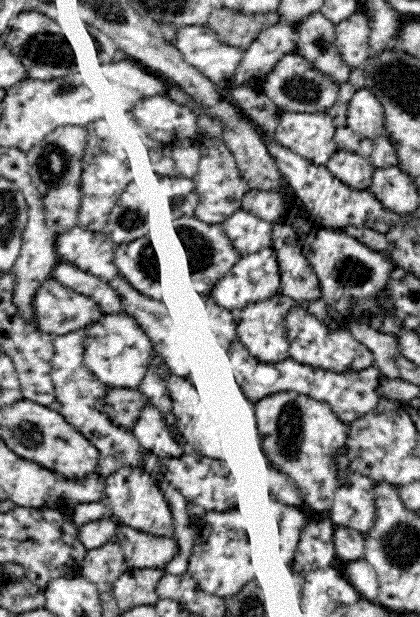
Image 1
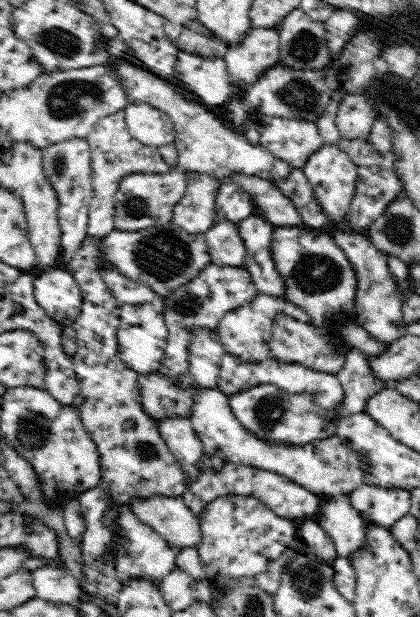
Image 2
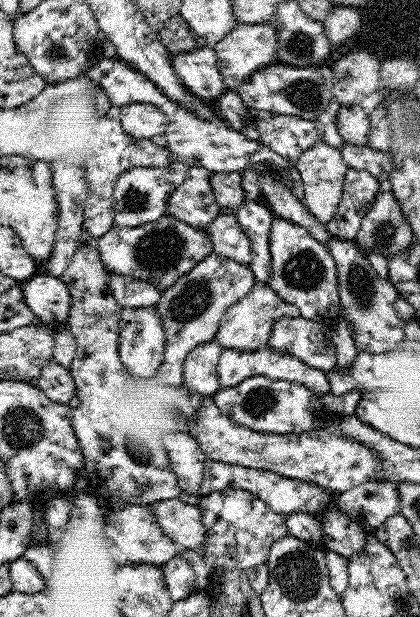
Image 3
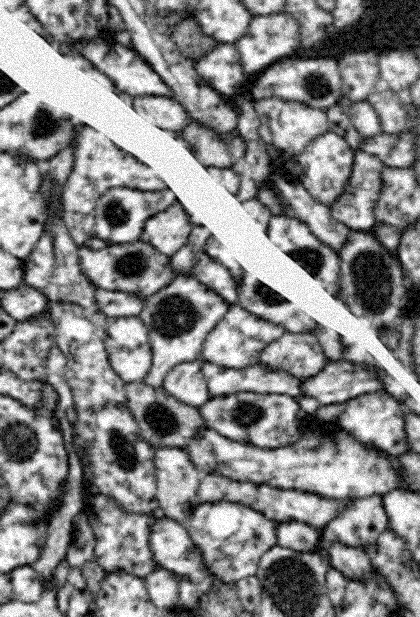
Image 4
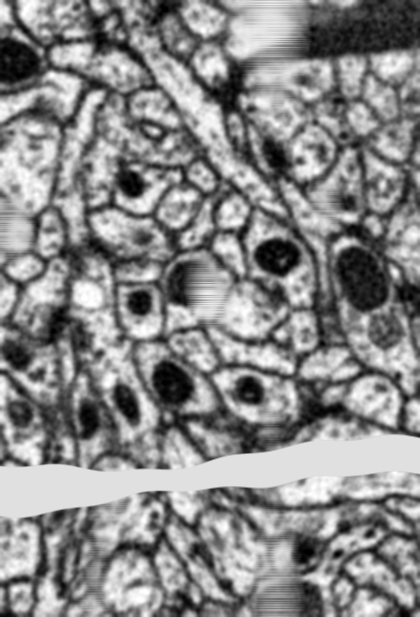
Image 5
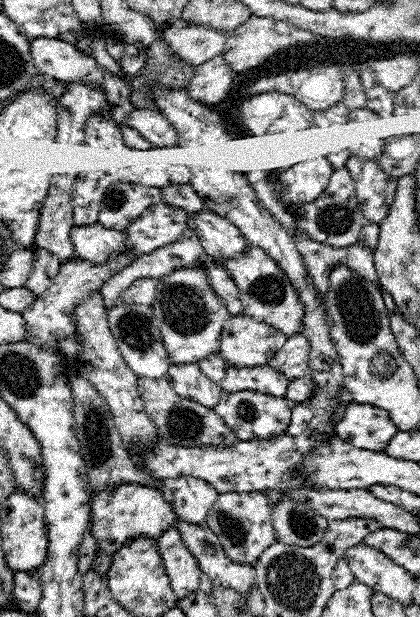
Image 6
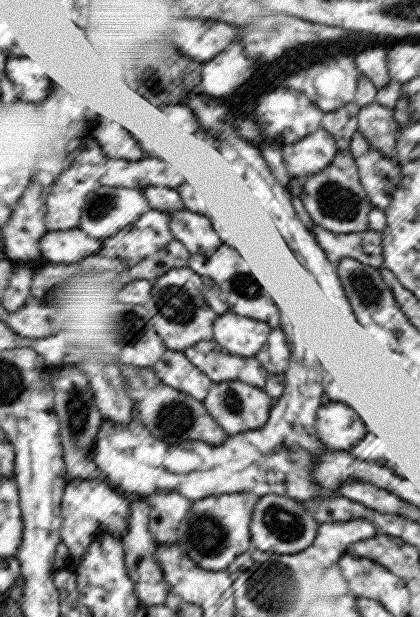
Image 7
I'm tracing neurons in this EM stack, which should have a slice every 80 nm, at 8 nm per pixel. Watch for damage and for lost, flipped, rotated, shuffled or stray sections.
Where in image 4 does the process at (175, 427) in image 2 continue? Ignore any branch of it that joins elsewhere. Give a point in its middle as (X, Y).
(178, 480)

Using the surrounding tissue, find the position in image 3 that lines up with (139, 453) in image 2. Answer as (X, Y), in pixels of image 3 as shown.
(137, 457)

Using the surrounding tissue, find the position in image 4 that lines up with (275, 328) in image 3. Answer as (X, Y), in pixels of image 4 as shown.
(263, 347)

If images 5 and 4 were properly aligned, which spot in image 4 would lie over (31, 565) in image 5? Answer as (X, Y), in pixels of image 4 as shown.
(29, 548)

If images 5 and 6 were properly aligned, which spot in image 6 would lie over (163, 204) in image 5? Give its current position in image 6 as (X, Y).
(148, 219)

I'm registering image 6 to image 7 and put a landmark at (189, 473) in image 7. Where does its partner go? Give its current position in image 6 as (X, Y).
(208, 471)

